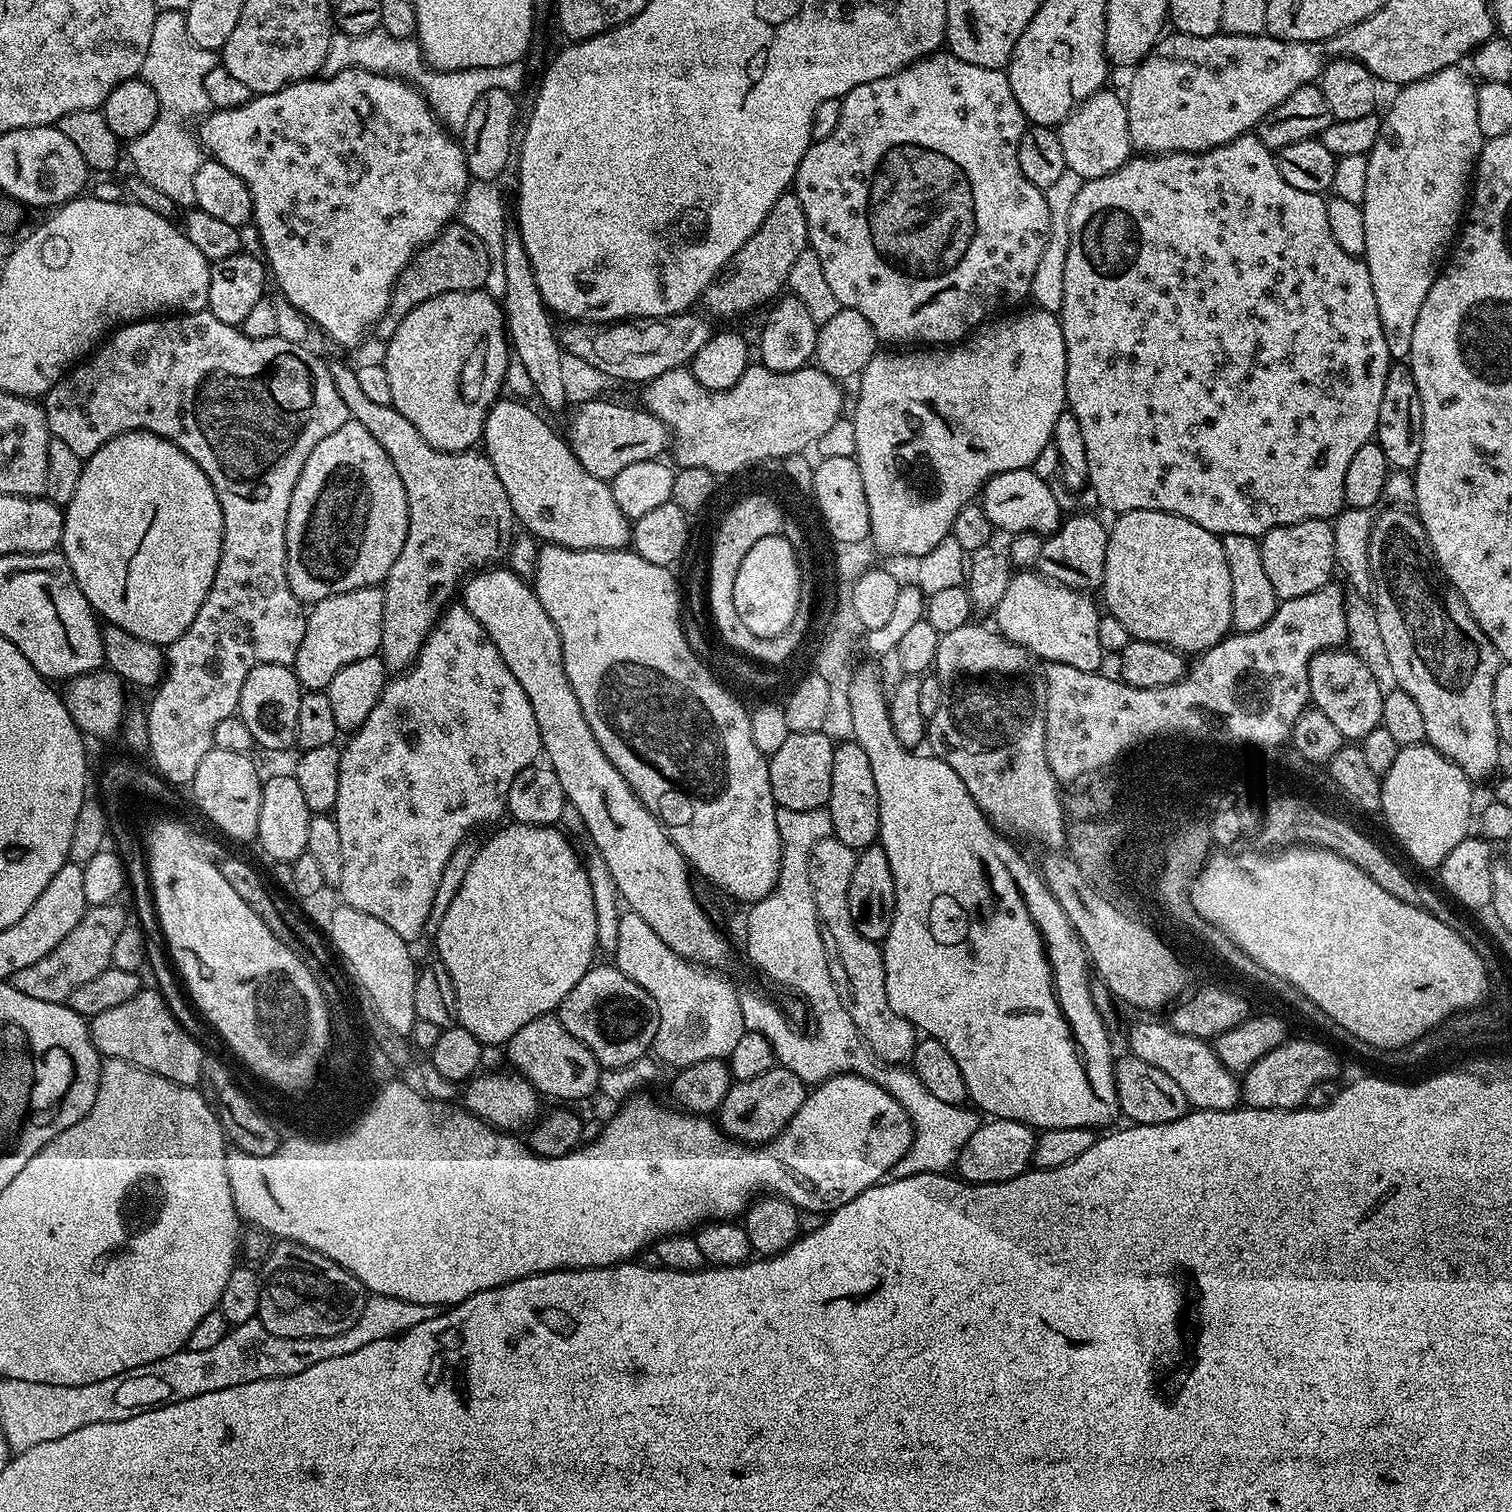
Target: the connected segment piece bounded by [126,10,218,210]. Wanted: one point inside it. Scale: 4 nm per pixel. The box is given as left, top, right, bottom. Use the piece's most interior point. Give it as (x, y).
(168, 155)

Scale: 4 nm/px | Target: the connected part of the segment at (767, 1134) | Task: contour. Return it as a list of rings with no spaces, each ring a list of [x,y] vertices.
[[[779,1066],[766,1070],[758,1078],[737,1080],[720,1103],[718,1127],[725,1136],[742,1144],[759,1146],[768,1144],[787,1126],[790,1118],[802,1110],[802,1102],[808,1097],[809,1089],[798,1076]]]

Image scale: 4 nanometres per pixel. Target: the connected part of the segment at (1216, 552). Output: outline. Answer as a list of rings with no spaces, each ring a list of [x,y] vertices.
[[[1134,510],[1119,513],[1113,520],[1106,546],[1103,607],[1126,626],[1129,637],[1165,644],[1181,654],[1199,654],[1233,631],[1230,566],[1222,554],[1221,537],[1172,512]]]

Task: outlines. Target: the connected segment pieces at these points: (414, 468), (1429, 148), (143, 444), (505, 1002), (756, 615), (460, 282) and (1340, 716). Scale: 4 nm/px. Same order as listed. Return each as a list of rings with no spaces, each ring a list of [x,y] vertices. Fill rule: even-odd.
[[[344,360],[327,361],[330,378],[334,378],[334,390],[346,402],[349,417],[356,420],[386,450],[390,462],[394,462],[394,470],[398,470],[398,478],[402,478],[402,486],[408,499],[408,529],[406,542],[402,542],[402,554],[390,566],[390,574],[382,585],[384,589],[384,606],[382,608],[382,642],[379,657],[384,661],[389,673],[399,674],[409,668],[428,641],[433,626],[440,621],[446,609],[453,603],[458,589],[469,576],[485,569],[499,565],[509,555],[514,541],[512,527],[517,527],[516,511],[510,506],[510,498],[506,498],[506,489],[494,466],[480,450],[466,452],[443,452],[430,446],[414,430],[411,422],[402,418],[398,410],[391,404],[386,406],[373,402],[370,397],[358,387],[356,369]]]
[[[1460,66],[1443,68],[1424,80],[1403,85],[1393,98],[1388,113],[1383,113],[1380,137],[1367,155],[1366,198],[1362,205],[1366,250],[1362,259],[1370,270],[1386,350],[1396,362],[1407,361],[1410,341],[1414,339],[1414,322],[1418,322],[1418,310],[1422,310],[1422,302],[1426,302],[1430,286],[1442,271],[1442,261],[1457,239],[1466,212],[1470,177],[1485,142],[1482,130],[1478,130],[1477,85],[1472,84],[1473,77],[1462,69]]]
[[[124,432],[121,436],[115,436],[110,442],[102,445],[93,456],[83,461],[83,465],[78,486],[74,488],[74,498],[70,498],[70,502],[64,508],[64,529],[59,551],[63,552],[82,594],[90,602],[97,617],[146,642],[154,642],[161,646],[172,644],[188,629],[190,622],[194,622],[194,614],[198,614],[202,602],[206,602],[206,594],[210,594],[210,586],[216,577],[220,556],[224,553],[224,519],[218,494],[210,478],[206,478],[206,474],[198,466],[198,462],[194,462],[194,458],[190,458],[182,449],[174,446],[174,442],[153,432]]]
[[[508,822],[505,828],[498,829],[485,844],[481,843],[477,847],[474,862],[470,862],[470,870],[466,870],[466,879],[462,881],[454,902],[450,902],[450,910],[446,910],[446,918],[442,918],[442,926],[438,926],[434,944],[436,944],[435,955],[444,963],[454,982],[456,1019],[459,1027],[470,1030],[470,1034],[474,1034],[474,1038],[478,1038],[482,1046],[507,1045],[508,1040],[514,1034],[518,1034],[522,1026],[526,1026],[526,1022],[534,1022],[534,1018],[555,1013],[566,998],[566,994],[570,994],[570,990],[574,990],[574,986],[578,986],[578,982],[587,974],[589,968],[593,967],[592,955],[598,952],[594,894],[591,893],[590,880],[582,866],[581,857],[569,837],[556,826],[544,827]]]
[[[787,535],[761,538],[750,546],[746,558],[742,558],[738,575],[734,577],[734,610],[738,610],[738,618],[742,618],[750,634],[759,638],[774,638],[794,621],[802,589],[800,571],[802,565],[797,549],[793,548]]]
[[[453,222],[440,231],[435,240],[430,241],[425,248],[421,248],[412,257],[412,263],[404,267],[400,279],[396,281],[388,308],[383,318],[379,320],[374,329],[374,336],[380,342],[386,342],[398,330],[398,322],[414,310],[422,302],[430,298],[438,298],[438,294],[451,292],[469,292],[475,288],[483,289],[486,274],[490,274],[490,254],[486,254],[486,246],[466,226]]]
[[[1325,650],[1316,653],[1308,667],[1310,700],[1319,712],[1326,714],[1344,735],[1345,741],[1363,741],[1370,730],[1381,727],[1383,690],[1374,682],[1374,674],[1351,650]]]

